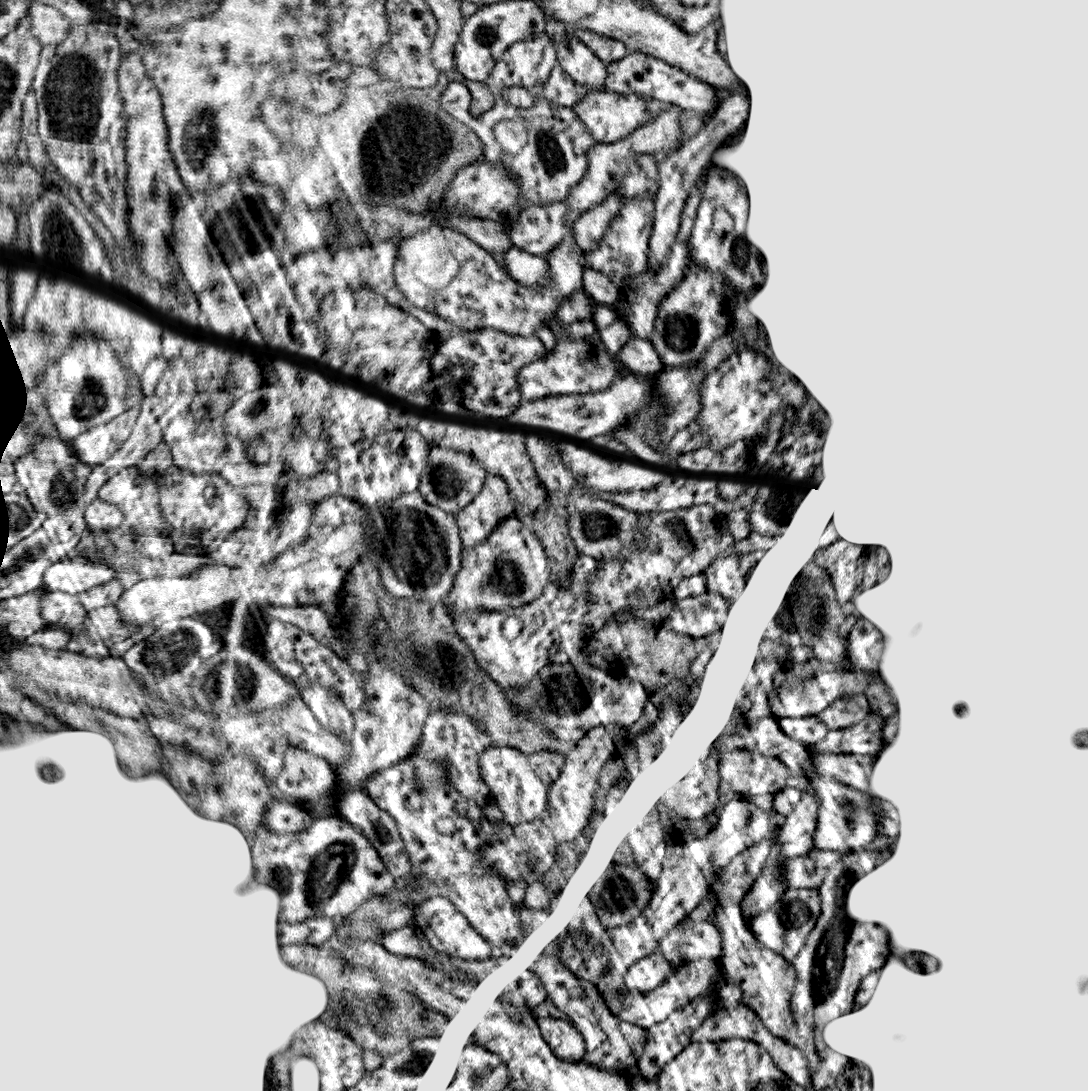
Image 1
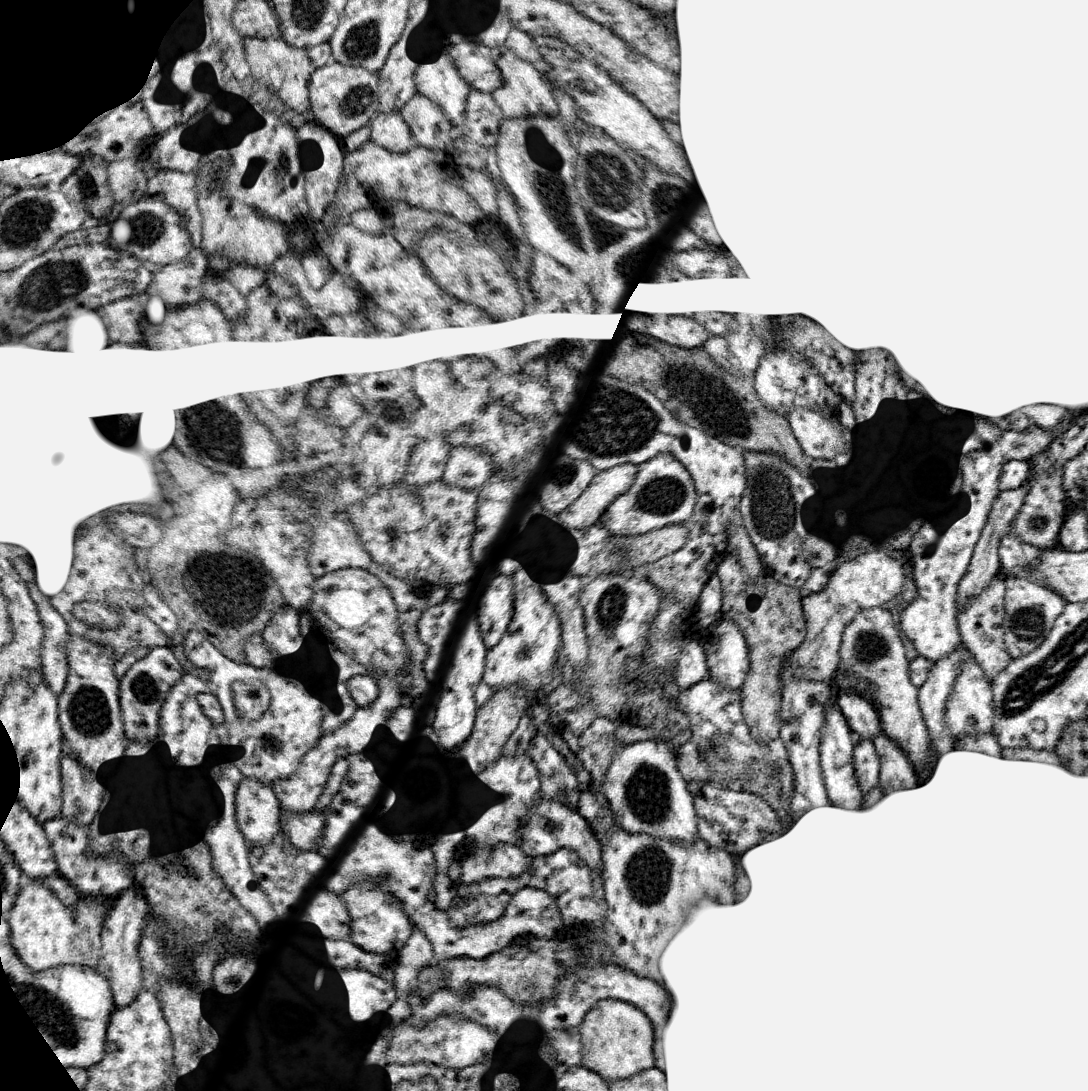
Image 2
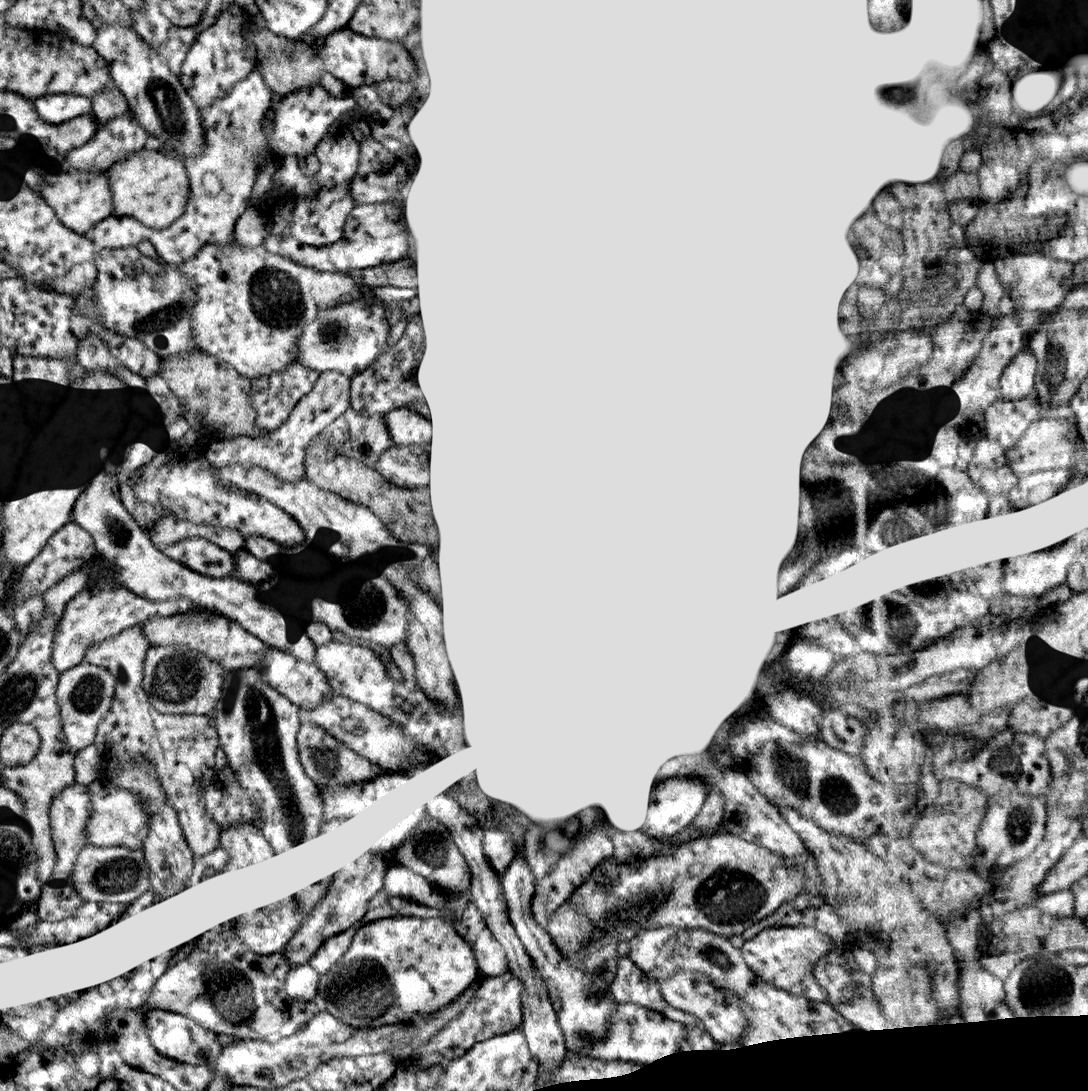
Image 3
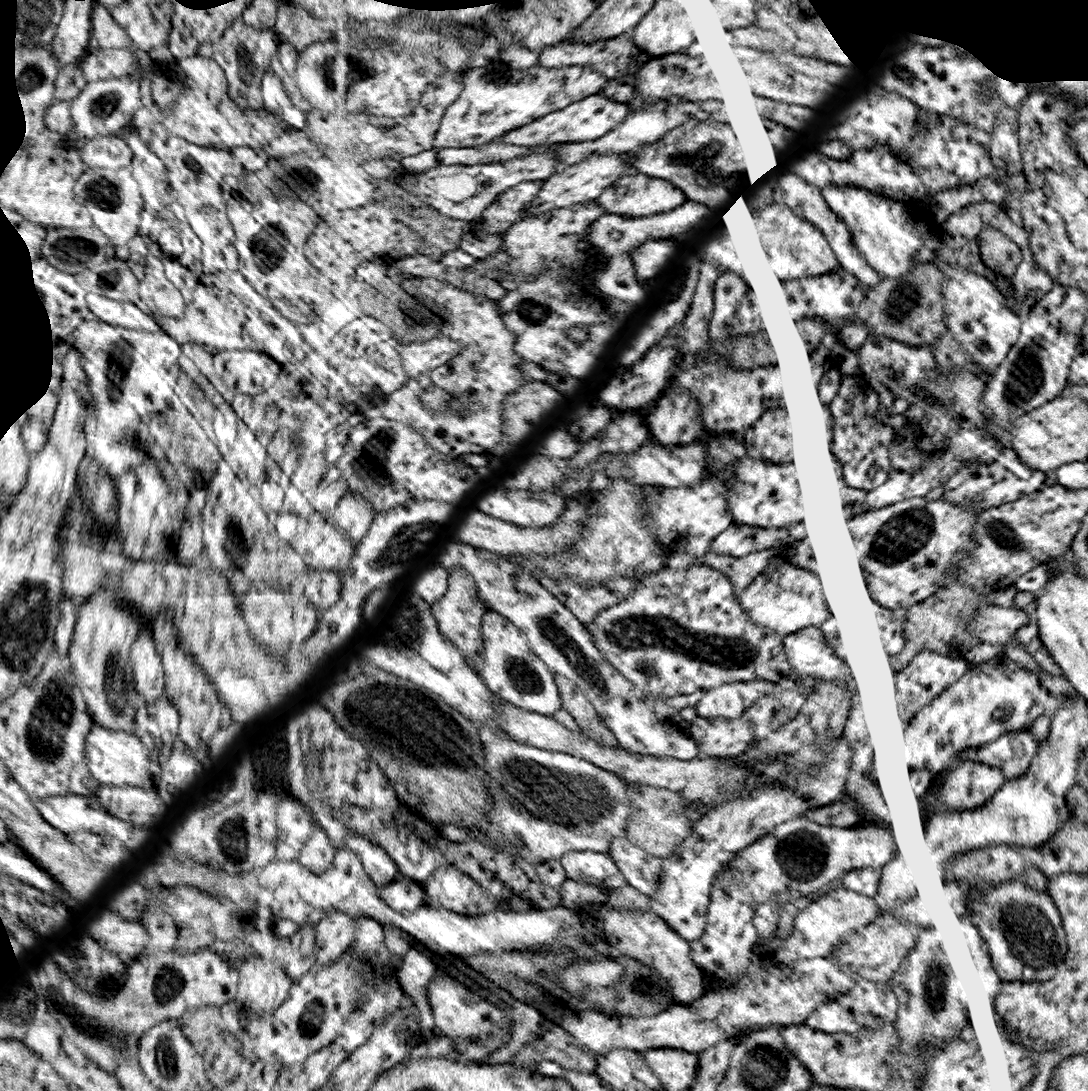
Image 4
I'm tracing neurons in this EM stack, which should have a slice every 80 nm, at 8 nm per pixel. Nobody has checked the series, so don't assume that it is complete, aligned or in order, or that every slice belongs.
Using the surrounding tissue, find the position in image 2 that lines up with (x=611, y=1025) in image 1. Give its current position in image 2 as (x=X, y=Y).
(x=1043, y=426)

